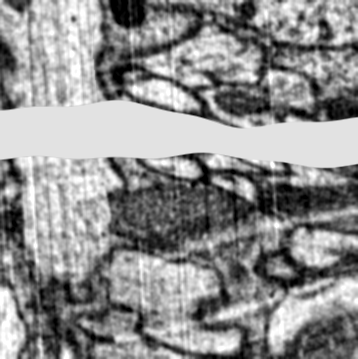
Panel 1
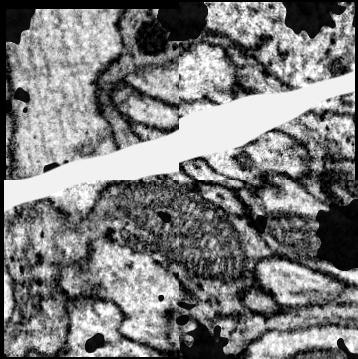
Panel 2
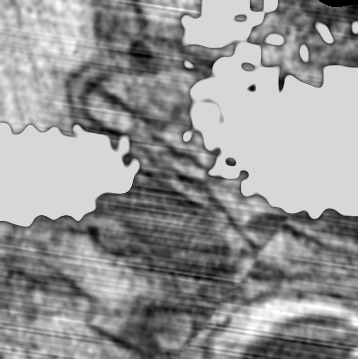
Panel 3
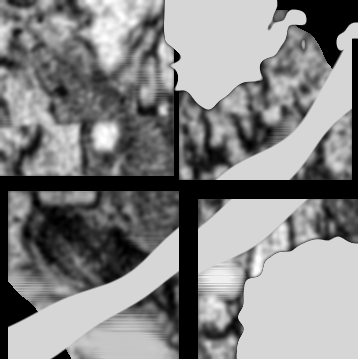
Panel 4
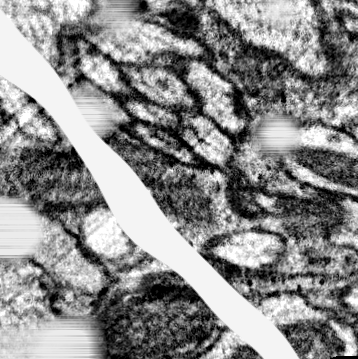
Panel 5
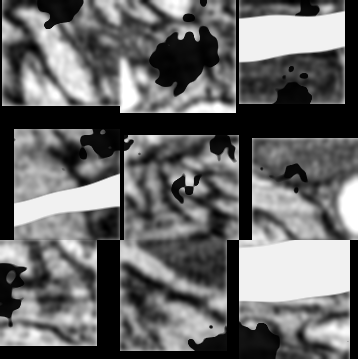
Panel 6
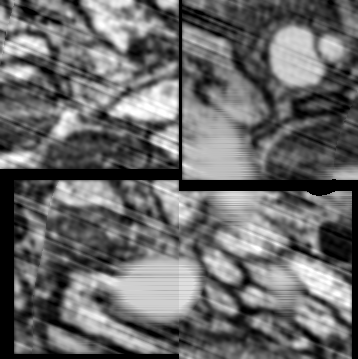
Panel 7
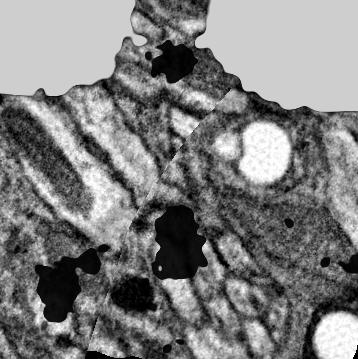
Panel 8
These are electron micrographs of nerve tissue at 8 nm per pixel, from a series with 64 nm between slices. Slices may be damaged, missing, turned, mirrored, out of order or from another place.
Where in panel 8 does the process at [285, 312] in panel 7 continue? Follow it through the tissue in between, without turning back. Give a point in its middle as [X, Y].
[248, 298]

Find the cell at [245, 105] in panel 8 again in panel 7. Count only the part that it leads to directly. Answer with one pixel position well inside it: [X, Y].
[34, 48]

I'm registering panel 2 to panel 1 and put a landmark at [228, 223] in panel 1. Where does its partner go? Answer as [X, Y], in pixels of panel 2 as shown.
[226, 247]

